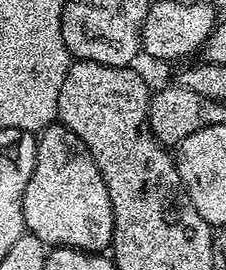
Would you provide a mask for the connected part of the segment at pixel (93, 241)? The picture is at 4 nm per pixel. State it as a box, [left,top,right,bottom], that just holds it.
[24,123,114,253]

